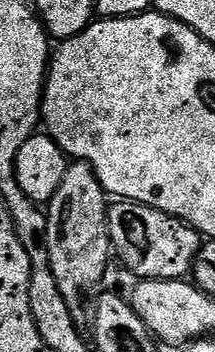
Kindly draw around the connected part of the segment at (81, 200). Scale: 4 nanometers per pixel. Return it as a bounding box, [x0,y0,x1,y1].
[47,163,111,322]

